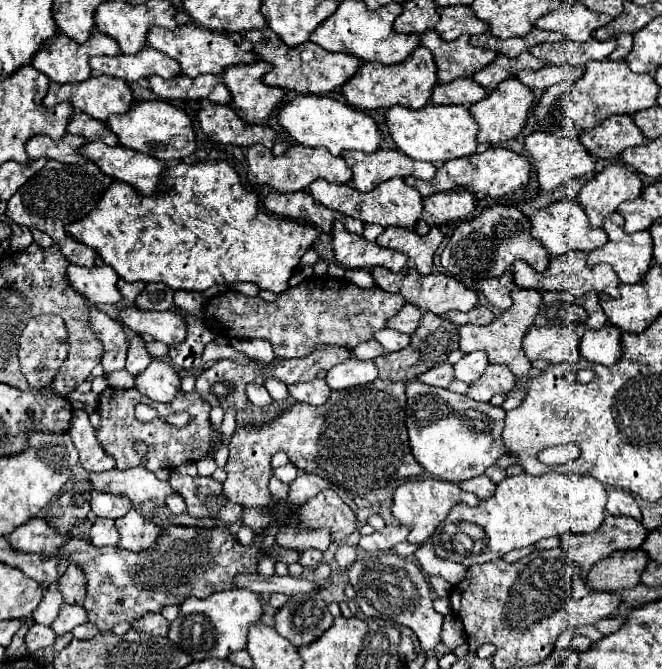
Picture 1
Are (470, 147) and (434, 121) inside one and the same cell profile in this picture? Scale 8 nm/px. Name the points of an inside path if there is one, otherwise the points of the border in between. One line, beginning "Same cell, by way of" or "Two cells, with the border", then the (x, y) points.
Same cell, by way of (451, 137)

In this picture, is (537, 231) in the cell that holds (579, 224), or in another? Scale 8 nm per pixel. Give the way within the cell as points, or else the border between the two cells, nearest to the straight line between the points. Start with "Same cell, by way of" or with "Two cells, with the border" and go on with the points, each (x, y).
Same cell, by way of (569, 225), (557, 232)

